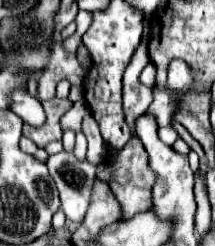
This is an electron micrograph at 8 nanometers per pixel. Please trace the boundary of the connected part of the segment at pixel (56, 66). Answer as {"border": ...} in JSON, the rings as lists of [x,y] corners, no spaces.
{"border":[[[62,40],[56,42],[56,48],[52,48],[52,56],[50,62],[46,66],[46,70],[40,76],[40,84],[38,84],[38,96],[44,98],[52,98],[54,96],[54,88],[58,84],[58,80],[62,78],[74,78],[72,82],[80,84],[82,78],[82,66],[76,60],[76,54],[70,54],[64,50]]]}

